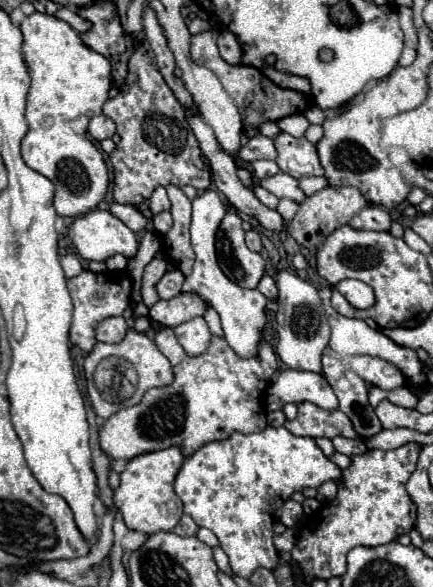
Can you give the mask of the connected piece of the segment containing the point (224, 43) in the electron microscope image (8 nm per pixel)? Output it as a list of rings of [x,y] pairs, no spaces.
[[[221,32],[217,38],[217,48],[221,58],[227,64],[239,64],[241,62],[241,46],[237,44],[235,36],[231,32]]]

